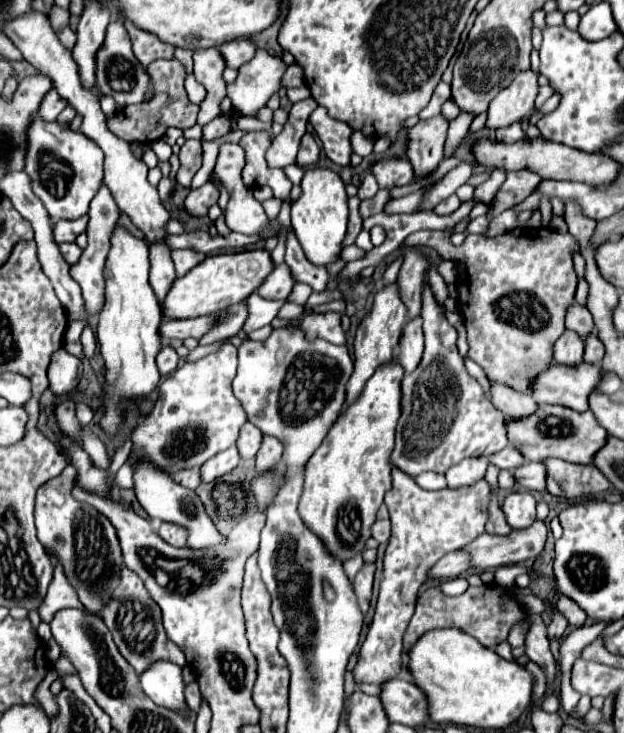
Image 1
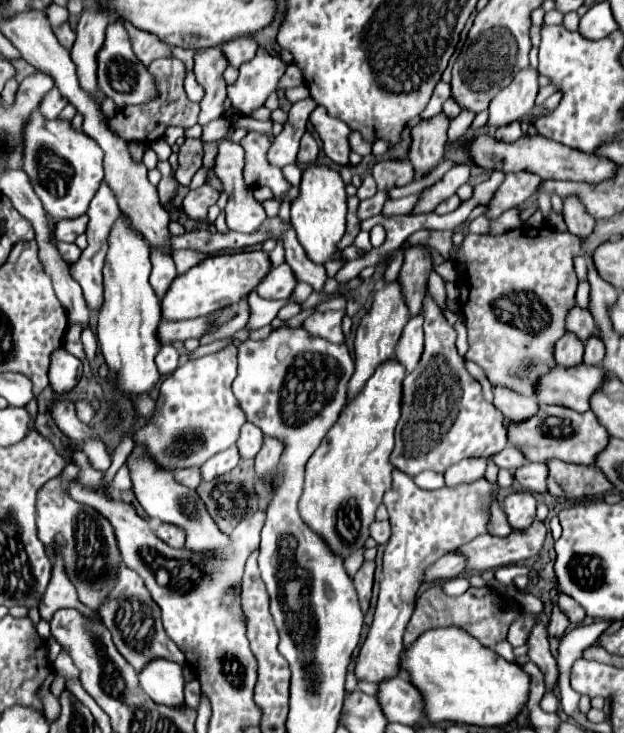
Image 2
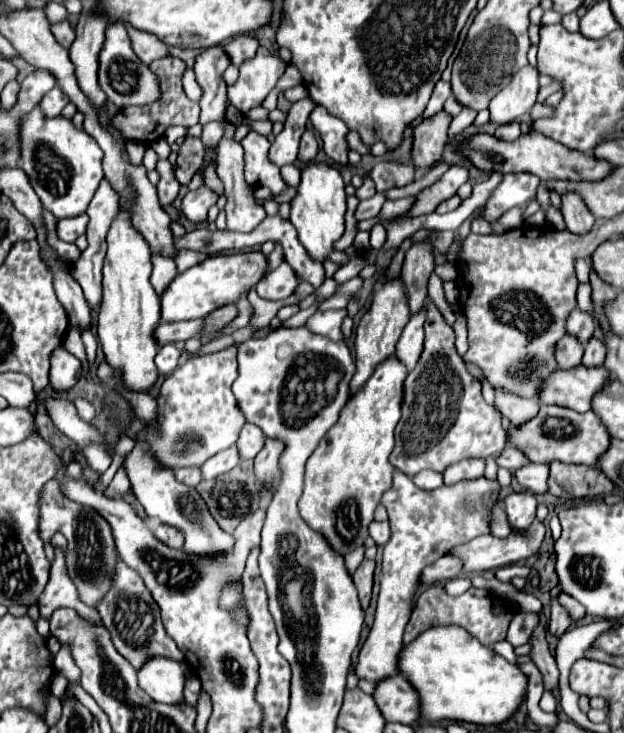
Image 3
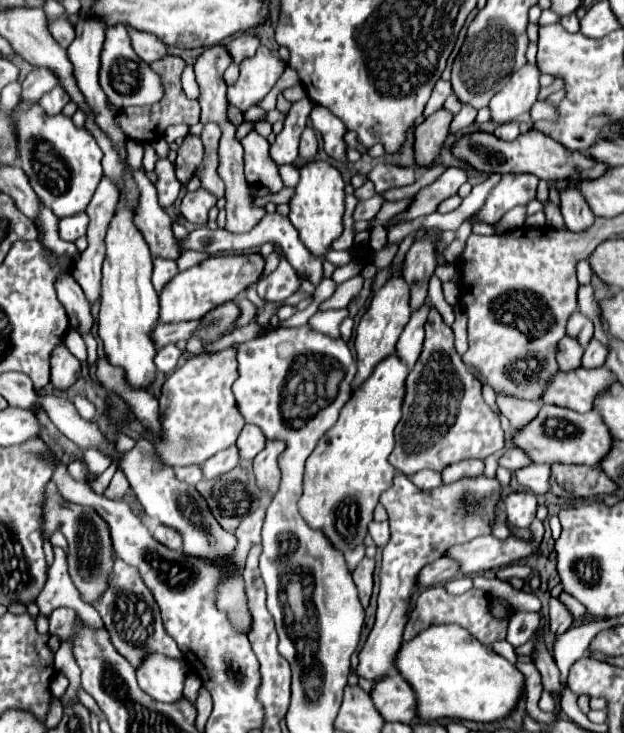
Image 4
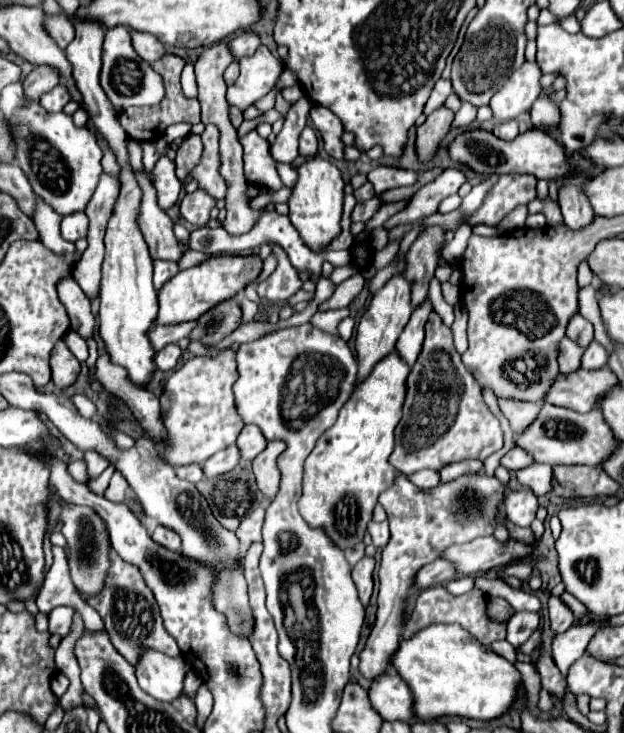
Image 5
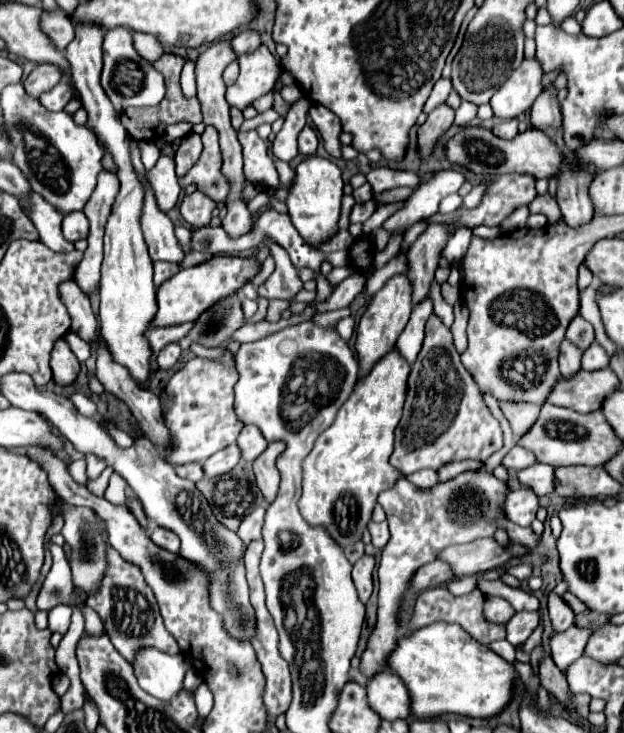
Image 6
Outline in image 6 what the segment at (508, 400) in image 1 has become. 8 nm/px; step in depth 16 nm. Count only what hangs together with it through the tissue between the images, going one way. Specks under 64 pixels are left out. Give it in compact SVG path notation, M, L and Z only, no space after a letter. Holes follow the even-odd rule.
M500 404L500 408L516 436L524 436L524 432L528 432L528 428L532 428L532 424L536 422L538 412L540 412L540 408L536 404Z

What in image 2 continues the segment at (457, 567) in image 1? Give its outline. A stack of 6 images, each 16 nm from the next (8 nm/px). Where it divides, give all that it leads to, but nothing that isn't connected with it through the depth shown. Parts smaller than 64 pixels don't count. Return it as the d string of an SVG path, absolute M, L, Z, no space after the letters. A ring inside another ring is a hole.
M446 554L438 560L438 564L434 564L432 568L428 568L428 572L424 572L424 582L432 584L432 582L446 582L452 578L462 576L464 572L464 558L460 554Z

